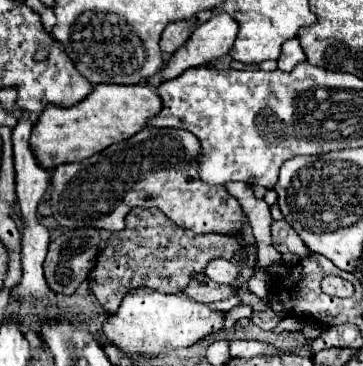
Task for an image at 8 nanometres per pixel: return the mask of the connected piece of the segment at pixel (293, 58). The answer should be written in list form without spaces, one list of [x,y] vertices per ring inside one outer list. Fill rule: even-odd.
[[[292,38],[292,40],[284,42],[284,46],[282,46],[282,54],[278,58],[278,68],[284,72],[290,72],[296,64],[300,64],[304,60],[306,60],[306,54],[302,52],[298,38]]]

